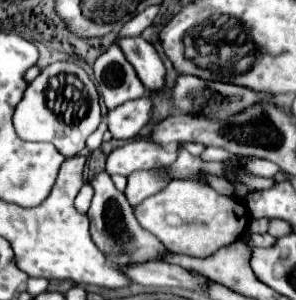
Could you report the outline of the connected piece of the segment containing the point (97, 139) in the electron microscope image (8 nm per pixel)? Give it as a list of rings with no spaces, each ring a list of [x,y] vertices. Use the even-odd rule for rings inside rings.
[[[105,122],[100,123],[97,130],[95,130],[95,132],[93,132],[86,140],[87,150],[97,150],[103,143],[103,136],[107,130],[107,124]]]

